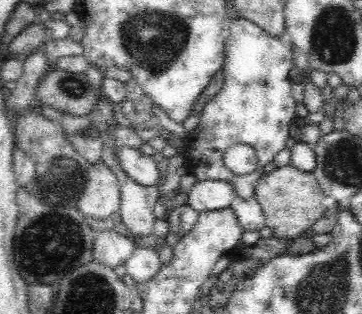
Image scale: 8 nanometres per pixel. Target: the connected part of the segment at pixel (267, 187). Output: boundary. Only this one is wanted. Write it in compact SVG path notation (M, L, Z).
M291 164L278 167L260 178L256 184L256 199L262 207L266 227L271 228L278 238L298 238L308 235L311 226L324 216L337 201L319 188L314 173L302 172Z

